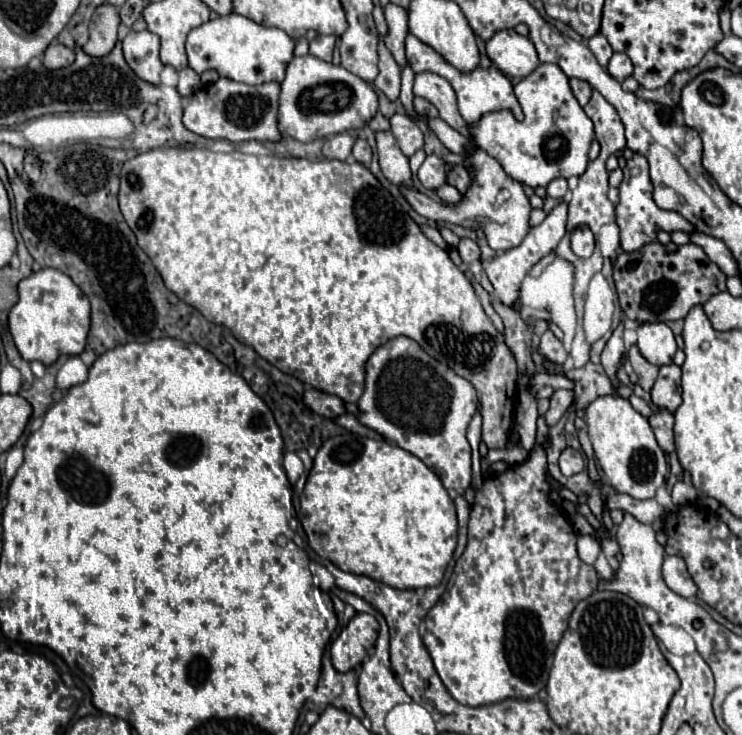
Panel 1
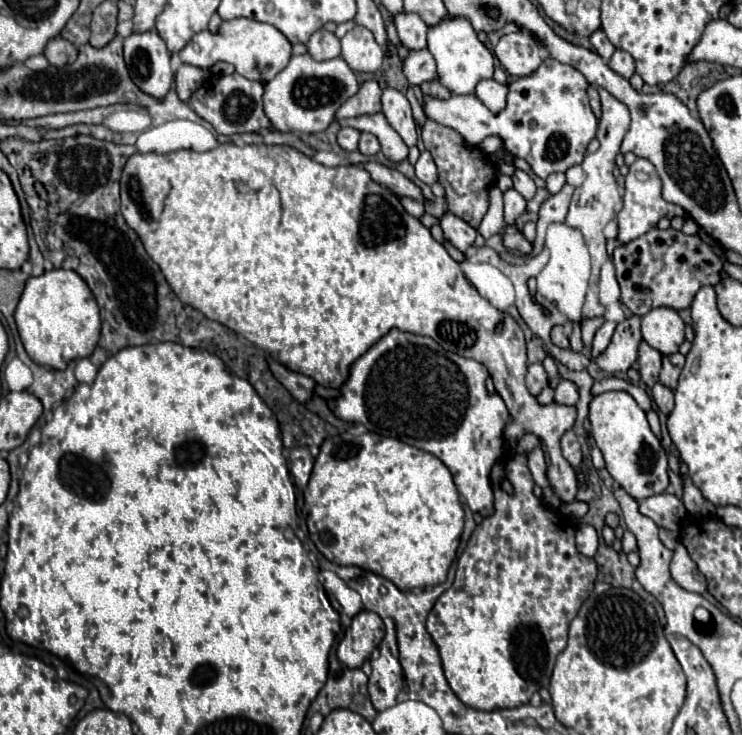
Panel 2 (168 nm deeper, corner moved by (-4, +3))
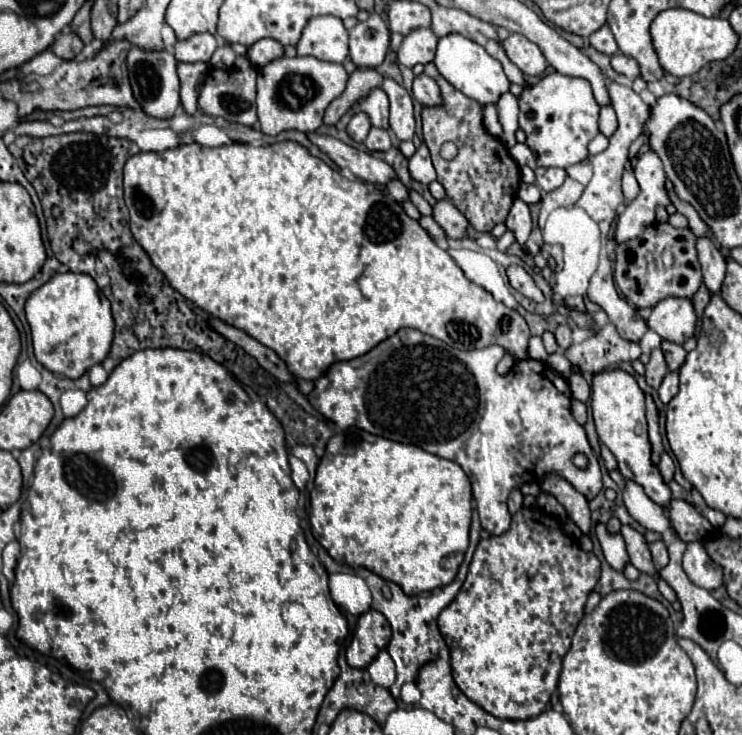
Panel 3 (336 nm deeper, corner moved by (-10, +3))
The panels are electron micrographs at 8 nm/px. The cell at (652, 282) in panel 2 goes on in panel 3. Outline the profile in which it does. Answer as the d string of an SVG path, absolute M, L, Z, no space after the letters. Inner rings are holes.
M652 223L646 231L630 241L616 245L614 281L620 293L638 309L654 307L666 297L692 297L700 283L700 263L696 253L696 237L690 229L674 229L670 223Z

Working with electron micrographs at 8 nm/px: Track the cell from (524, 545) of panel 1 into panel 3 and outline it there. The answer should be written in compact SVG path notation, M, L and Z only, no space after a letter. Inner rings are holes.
M520 509L504 535L482 539L460 593L438 617L440 633L450 647L456 685L470 701L498 719L532 719L544 711L558 687L562 657L570 649L574 627L600 577L600 561L594 553L582 551L560 525L550 521L548 515Z

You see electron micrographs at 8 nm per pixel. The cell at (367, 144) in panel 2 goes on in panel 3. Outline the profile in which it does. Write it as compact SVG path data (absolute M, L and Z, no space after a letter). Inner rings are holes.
M372 127L368 131L368 137L364 139L364 145L368 151L388 151L392 147L390 131L380 129L380 127Z

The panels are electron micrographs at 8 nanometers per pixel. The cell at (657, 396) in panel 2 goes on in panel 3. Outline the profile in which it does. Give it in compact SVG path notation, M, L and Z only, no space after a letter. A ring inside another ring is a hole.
M668 371L662 385L660 385L660 389L658 389L658 395L660 395L662 403L668 403L676 393L678 393L678 373Z

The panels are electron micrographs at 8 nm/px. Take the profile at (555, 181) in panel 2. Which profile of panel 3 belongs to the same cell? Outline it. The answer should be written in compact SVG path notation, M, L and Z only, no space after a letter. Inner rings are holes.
M536 165L534 175L536 175L536 181L538 181L538 185L542 187L542 191L554 191L554 189L558 189L558 187L564 183L564 179L566 179L566 171L564 171L564 169L558 169L558 167L546 169L546 167L538 167L538 165Z

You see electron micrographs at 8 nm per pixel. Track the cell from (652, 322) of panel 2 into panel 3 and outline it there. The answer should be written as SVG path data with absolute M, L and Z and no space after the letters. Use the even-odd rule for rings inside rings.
M666 297L662 299L648 317L648 327L656 331L662 339L682 345L694 335L696 313L692 299Z

